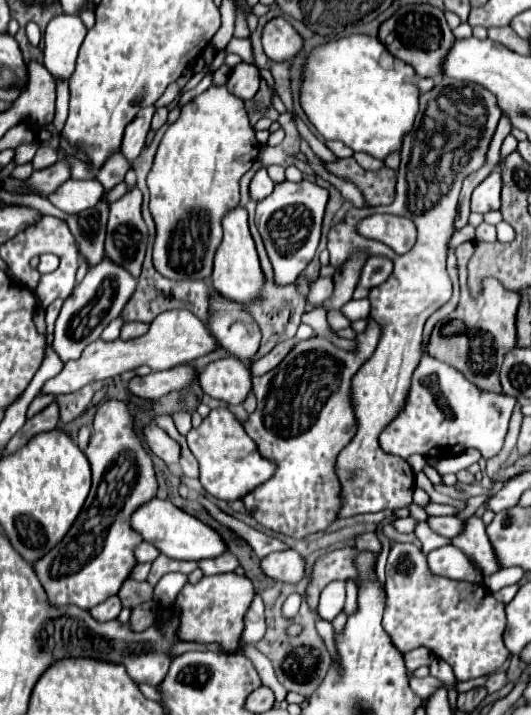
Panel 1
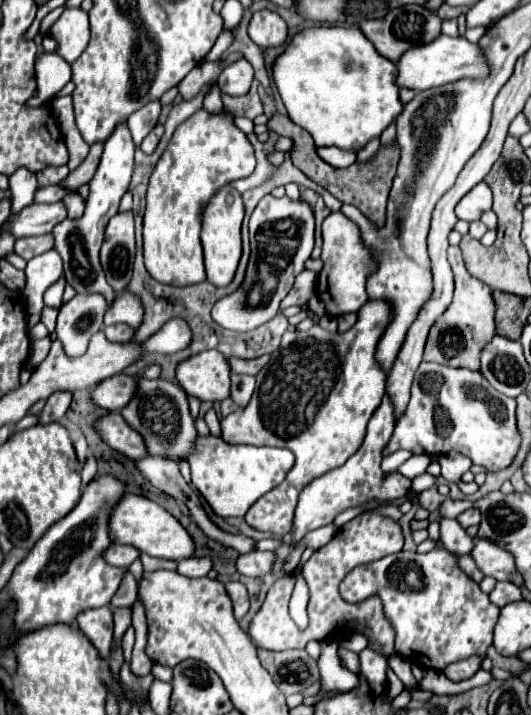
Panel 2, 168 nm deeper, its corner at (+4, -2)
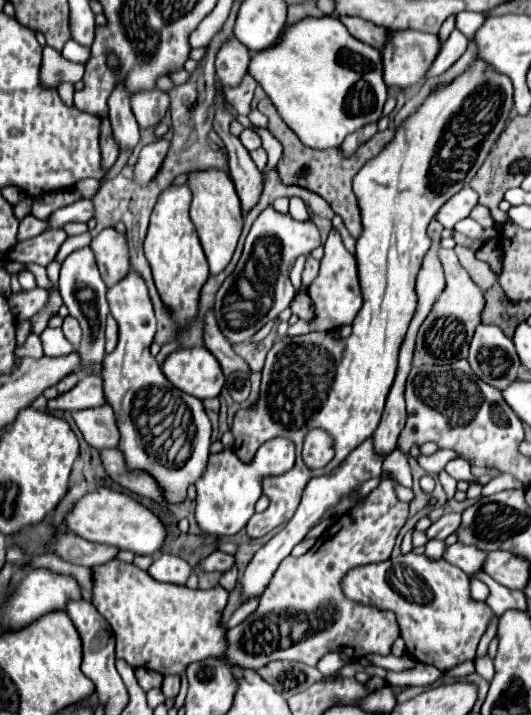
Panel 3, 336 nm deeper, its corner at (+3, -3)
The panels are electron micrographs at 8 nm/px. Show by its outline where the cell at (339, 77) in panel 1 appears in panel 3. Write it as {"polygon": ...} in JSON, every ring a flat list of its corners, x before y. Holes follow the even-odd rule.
{"polygon":[[334,16,304,18,286,28,284,40,278,46,260,50,252,56,248,72,258,80,268,98,278,108,282,120,298,134,298,138,306,146,318,150,338,148,350,132,378,122,388,98,388,88,382,78,382,52,350,36,346,26]]}

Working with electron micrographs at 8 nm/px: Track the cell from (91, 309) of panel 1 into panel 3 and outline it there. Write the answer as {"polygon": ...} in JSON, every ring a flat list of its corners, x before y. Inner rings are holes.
{"polygon":[[66,316,64,324,62,324,62,332,66,336,66,340,76,348,82,340,82,330,78,326,78,320,74,320,74,316]]}

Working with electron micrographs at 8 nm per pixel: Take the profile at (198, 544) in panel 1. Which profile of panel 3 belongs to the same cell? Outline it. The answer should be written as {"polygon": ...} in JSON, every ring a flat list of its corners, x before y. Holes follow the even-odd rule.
{"polygon":[[98,488,96,492,80,498,74,510,66,516,66,524,74,534,90,542,110,544,120,550,130,550,134,554,146,554,146,556,162,552,164,540,168,536,164,522,152,510,148,510,132,496,114,492,110,488]]}

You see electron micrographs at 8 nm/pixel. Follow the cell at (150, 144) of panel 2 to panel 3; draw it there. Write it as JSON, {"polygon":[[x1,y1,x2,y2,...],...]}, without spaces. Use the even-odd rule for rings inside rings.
{"polygon":[[158,138,152,144,142,148,138,162,136,162,136,170,134,170,138,184,146,184,158,172,160,164,168,152,168,144,170,142,166,138]]}

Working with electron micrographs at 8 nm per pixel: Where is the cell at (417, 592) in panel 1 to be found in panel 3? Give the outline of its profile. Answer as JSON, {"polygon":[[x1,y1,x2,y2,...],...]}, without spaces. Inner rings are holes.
{"polygon":[[404,554,378,564,352,568,342,578,342,592,356,604,376,606,396,614,406,652,416,662,450,670,466,660,474,660,476,646,486,632,494,612,486,602,470,600,470,578,444,558,430,560,424,554]]}

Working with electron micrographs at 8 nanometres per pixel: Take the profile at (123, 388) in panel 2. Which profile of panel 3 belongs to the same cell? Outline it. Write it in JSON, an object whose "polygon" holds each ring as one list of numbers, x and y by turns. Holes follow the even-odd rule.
{"polygon":[[84,376,70,392,60,394,54,400,48,400,48,410,86,410,86,408,96,408,104,406,106,396,104,396,104,380,100,376]]}

